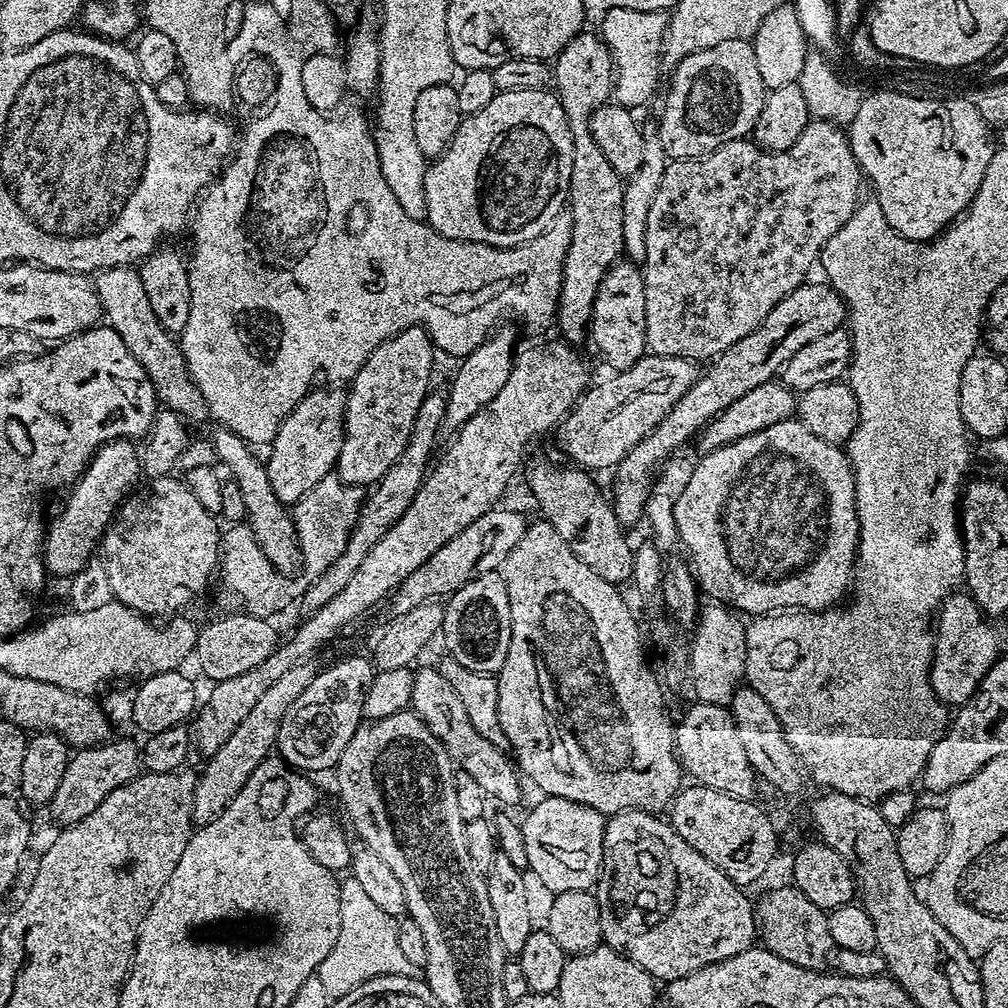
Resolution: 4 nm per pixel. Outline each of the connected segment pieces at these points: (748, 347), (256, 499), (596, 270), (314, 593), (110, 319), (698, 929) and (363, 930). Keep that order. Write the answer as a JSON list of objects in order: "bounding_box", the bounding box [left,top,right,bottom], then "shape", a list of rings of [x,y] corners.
[{"bounding_box":[610,283,846,526],"shape":[[[812,283],[800,284],[793,292],[786,294],[786,298],[782,298],[782,302],[778,302],[778,306],[774,306],[774,310],[770,310],[770,314],[766,314],[762,323],[753,332],[746,334],[746,338],[742,338],[742,342],[734,342],[734,346],[730,346],[730,350],[726,350],[711,361],[705,367],[708,369],[705,372],[703,369],[697,375],[690,390],[686,390],[686,394],[668,411],[666,418],[662,418],[662,422],[658,422],[658,426],[654,426],[654,430],[650,434],[646,434],[646,438],[642,438],[642,442],[638,442],[638,446],[634,446],[634,450],[630,450],[630,454],[626,454],[626,458],[622,458],[622,462],[616,465],[614,469],[616,481],[612,484],[613,496],[610,496],[610,503],[620,524],[631,526],[631,524],[636,524],[639,520],[641,523],[645,519],[648,500],[651,499],[654,491],[652,483],[656,480],[656,467],[659,464],[666,463],[692,435],[695,437],[697,433],[707,427],[719,412],[726,410],[726,406],[738,402],[738,398],[742,398],[742,394],[754,390],[754,386],[762,386],[762,382],[776,380],[783,372],[784,366],[790,362],[790,358],[794,358],[794,354],[798,354],[798,350],[802,350],[802,346],[807,346],[808,343],[822,338],[822,334],[830,334],[842,327],[846,320],[843,298],[827,283]]]},{"bounding_box":[210,431,301,574],"shape":[[[217,431],[216,437],[211,437],[210,443],[216,452],[217,461],[228,467],[231,479],[242,492],[242,502],[246,502],[246,523],[254,534],[262,554],[280,574],[296,574],[301,571],[300,543],[296,538],[296,527],[292,522],[292,513],[278,498],[274,498],[274,490],[270,490],[270,478],[265,461],[255,456],[253,449],[238,434]]]},{"bounding_box":[554,31,625,346],"shape":[[[581,31],[554,60],[554,91],[560,97],[568,125],[572,127],[574,142],[574,166],[568,187],[572,233],[570,250],[564,263],[560,302],[556,305],[555,323],[558,328],[560,324],[559,335],[573,346],[580,346],[589,335],[596,295],[608,271],[624,256],[622,198],[625,181],[614,170],[614,166],[606,162],[606,154],[598,150],[598,142],[590,130],[596,109],[603,108],[613,99],[616,63],[603,39],[595,31],[588,31]]]},{"bounding_box":[298,391,448,613],"shape":[[[429,391],[428,397],[422,402],[422,406],[418,410],[418,418],[414,422],[414,430],[410,430],[410,438],[406,442],[402,454],[398,454],[394,466],[390,466],[390,470],[386,470],[384,477],[369,491],[373,491],[369,496],[367,493],[360,517],[356,521],[356,527],[352,529],[352,534],[348,539],[346,550],[317,580],[311,581],[305,587],[304,595],[298,600],[301,613],[317,612],[322,606],[326,606],[326,602],[330,602],[330,598],[334,598],[334,594],[339,594],[346,587],[346,582],[350,582],[350,578],[354,578],[354,570],[358,570],[358,566],[362,566],[362,558],[366,558],[366,554],[370,554],[372,547],[395,526],[398,518],[402,518],[402,514],[406,514],[406,510],[414,502],[418,490],[424,485],[424,480],[429,474],[430,465],[434,460],[432,451],[435,450],[436,439],[439,438],[440,432],[442,433],[444,428],[448,398],[443,391],[441,393],[436,391]]]},{"bounding_box":[94,267,209,424],"shape":[[[135,267],[106,268],[94,276],[96,293],[103,319],[107,327],[113,328],[126,342],[126,350],[138,358],[142,370],[156,387],[157,401],[167,411],[176,413],[185,421],[200,424],[209,419],[208,407],[188,373],[186,358],[182,354],[177,337],[164,329],[162,322],[154,314],[149,300],[146,299],[146,290],[142,287],[142,278]]]},{"bounding_box":[594,808,758,982],"shape":[[[631,808],[625,812],[615,812],[613,816],[607,817],[604,826],[602,870],[600,871],[600,879],[594,889],[594,895],[600,907],[600,934],[603,943],[614,949],[618,954],[630,958],[630,962],[642,966],[642,970],[649,972],[653,980],[667,982],[678,978],[686,978],[686,974],[694,974],[694,970],[698,970],[702,966],[710,966],[714,962],[722,962],[726,958],[734,958],[734,954],[742,954],[746,949],[757,943],[758,925],[753,901],[751,899],[748,901],[748,896],[744,893],[747,891],[741,885],[734,883],[725,872],[718,870],[710,862],[706,862],[706,858],[702,858],[702,854],[698,854],[698,850],[694,850],[694,846],[686,843],[672,829],[672,825],[667,819],[660,819],[664,818],[651,812],[643,812],[637,808]]]},{"bounding_box":[316,878,422,1001],"shape":[[[351,878],[340,884],[340,925],[338,942],[334,950],[322,958],[316,968],[316,976],[322,978],[322,987],[326,989],[329,1001],[350,994],[362,982],[370,982],[379,976],[405,976],[421,979],[422,969],[413,966],[398,947],[397,917],[386,914],[362,891],[362,886]]]}]

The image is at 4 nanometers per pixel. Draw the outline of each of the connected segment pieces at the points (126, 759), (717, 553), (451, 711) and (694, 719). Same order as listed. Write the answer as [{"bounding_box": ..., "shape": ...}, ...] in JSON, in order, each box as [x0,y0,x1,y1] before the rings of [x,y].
[{"bounding_box":[50,739,142,826],"shape":[[[109,739],[93,748],[79,749],[69,759],[66,774],[62,774],[62,782],[54,793],[50,805],[52,816],[57,825],[67,826],[74,822],[82,822],[86,814],[94,814],[98,806],[102,806],[102,798],[110,794],[110,790],[118,790],[126,782],[135,780],[142,768],[142,752],[132,740]]]},{"bounding_box":[674,418,860,617],"shape":[[[799,418],[786,422],[778,422],[760,430],[758,434],[750,434],[746,438],[738,438],[738,442],[722,446],[718,450],[699,457],[700,465],[692,472],[692,477],[684,484],[684,489],[676,496],[674,518],[676,519],[676,535],[679,543],[684,543],[688,551],[690,567],[699,591],[704,592],[713,601],[719,602],[737,613],[749,612],[749,617],[767,616],[781,610],[828,610],[841,603],[844,591],[849,591],[854,580],[856,553],[860,547],[860,523],[856,509],[856,473],[852,471],[852,463],[848,461],[847,451],[839,444],[822,442],[818,434],[811,432]]]},{"bounding_box":[410,666,521,804],"shape":[[[432,666],[415,673],[410,708],[427,726],[430,734],[434,734],[438,742],[442,742],[453,765],[459,771],[472,775],[489,798],[493,801],[501,800],[504,804],[519,802],[521,777],[518,775],[513,757],[504,748],[494,746],[494,742],[482,738],[482,734],[474,730],[474,725],[470,723],[470,717],[466,715],[458,694],[451,688],[450,682],[442,678],[439,667]]]},{"bounding_box":[675,703,758,800],"shape":[[[693,703],[693,708],[675,725],[676,758],[685,773],[692,775],[697,784],[730,794],[730,798],[752,800],[755,797],[758,777],[750,766],[740,737],[734,726],[731,711],[722,704]]]}]

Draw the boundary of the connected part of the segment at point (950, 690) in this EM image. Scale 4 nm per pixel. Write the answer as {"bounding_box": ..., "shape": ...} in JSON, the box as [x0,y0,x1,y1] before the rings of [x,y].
{"bounding_box":[931,594,1001,706],"shape":[[[952,594],[944,601],[934,624],[935,648],[933,650],[931,682],[934,694],[949,706],[966,703],[982,678],[991,670],[1001,655],[1000,636],[991,628],[980,607],[967,594]]]}

